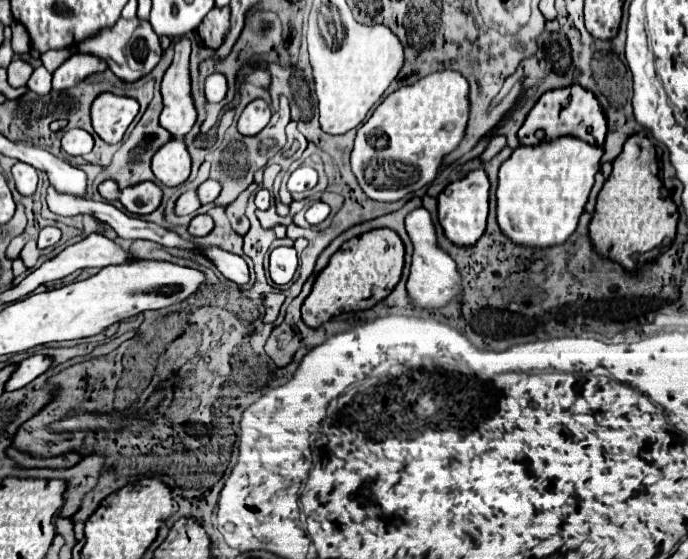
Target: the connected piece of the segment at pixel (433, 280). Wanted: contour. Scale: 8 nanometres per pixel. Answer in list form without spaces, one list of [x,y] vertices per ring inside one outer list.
[[[426,208],[412,210],[406,216],[406,232],[412,240],[414,254],[412,254],[412,268],[408,276],[408,294],[412,302],[420,308],[442,308],[446,306],[456,294],[460,294],[460,274],[456,270],[456,262],[438,246],[436,228],[432,216]]]

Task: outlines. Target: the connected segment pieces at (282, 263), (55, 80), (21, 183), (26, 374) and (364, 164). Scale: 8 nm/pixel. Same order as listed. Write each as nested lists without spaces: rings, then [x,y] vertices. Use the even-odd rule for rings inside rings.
[[[276,248],[270,254],[270,278],[278,286],[286,286],[298,268],[298,254],[294,248]]]
[[[76,52],[52,74],[52,88],[54,90],[72,88],[78,82],[86,80],[88,76],[104,70],[108,70],[108,64],[104,64],[104,60],[100,60],[98,56]]]
[[[16,162],[12,166],[12,176],[16,180],[16,190],[24,196],[32,196],[34,190],[36,190],[36,184],[38,184],[38,172],[36,168],[30,168],[28,164],[22,164],[22,162]]]
[[[30,356],[26,358],[24,362],[18,364],[18,368],[12,372],[12,376],[8,378],[6,382],[6,392],[12,392],[12,390],[20,390],[24,388],[28,382],[32,382],[34,378],[38,378],[42,372],[46,372],[48,368],[52,366],[52,360],[46,358],[46,356]]]
[[[454,70],[428,74],[416,84],[388,94],[356,132],[350,156],[352,172],[364,194],[378,202],[396,202],[422,186],[430,186],[442,158],[460,144],[468,112],[468,82]]]

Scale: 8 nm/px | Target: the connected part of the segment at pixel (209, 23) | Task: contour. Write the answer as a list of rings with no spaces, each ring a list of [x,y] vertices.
[[[212,8],[198,28],[198,36],[204,46],[216,50],[230,28],[230,8]]]

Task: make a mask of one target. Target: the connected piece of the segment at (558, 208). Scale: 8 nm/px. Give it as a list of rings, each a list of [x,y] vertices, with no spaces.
[[[562,136],[538,146],[520,146],[500,166],[498,224],[508,238],[528,246],[562,244],[578,226],[584,204],[600,170],[602,148],[574,136]]]

